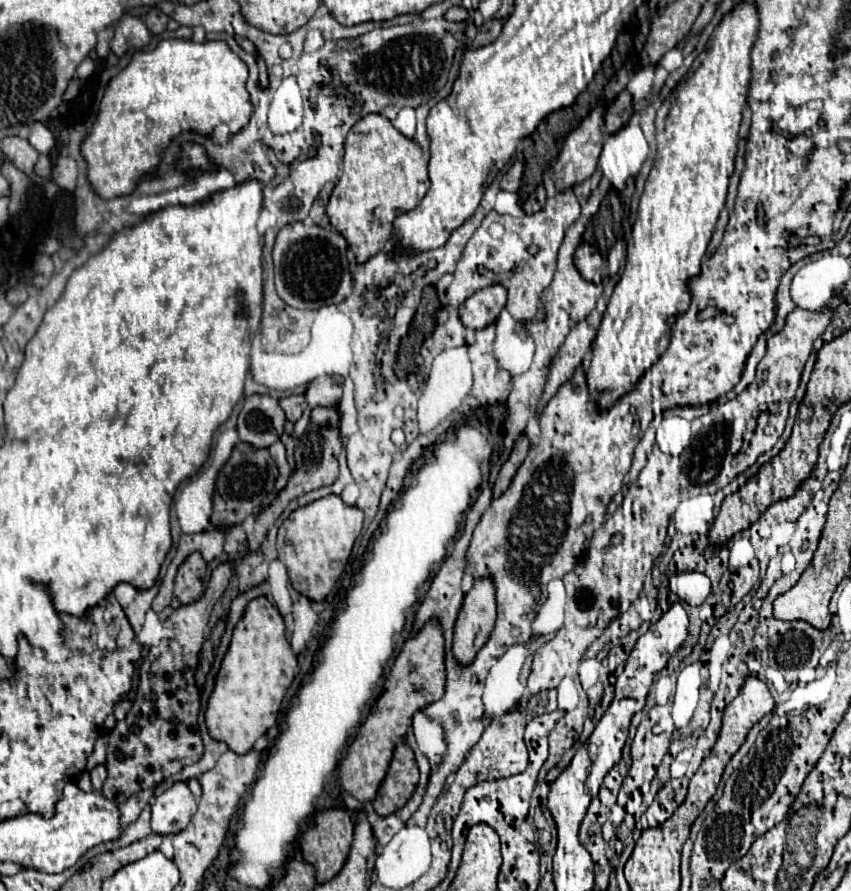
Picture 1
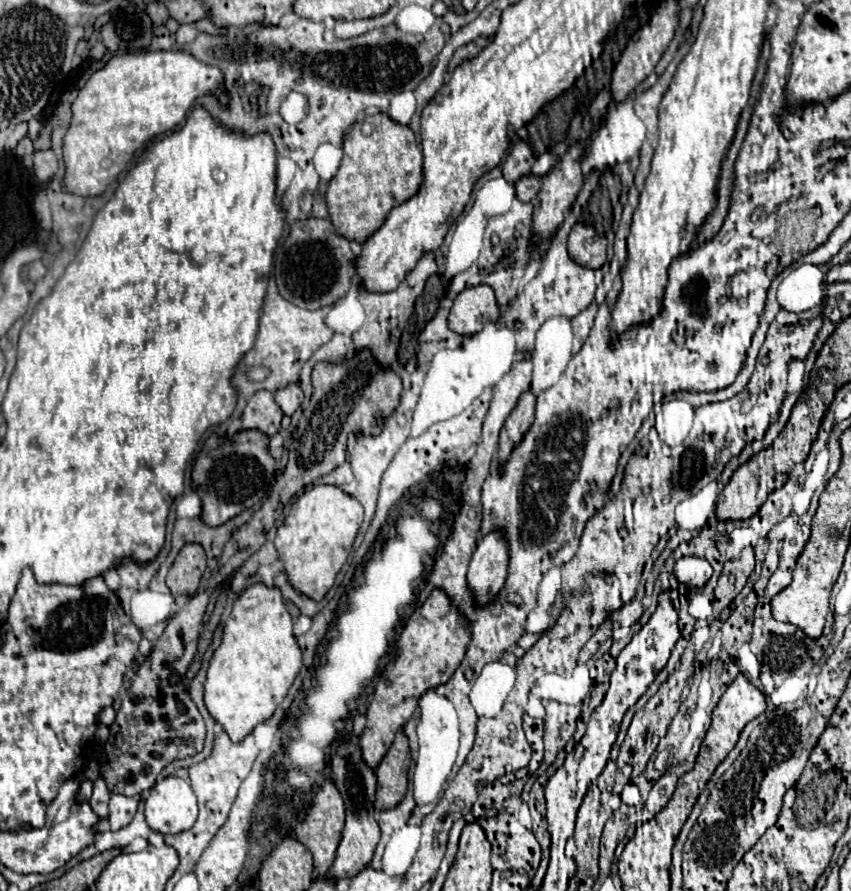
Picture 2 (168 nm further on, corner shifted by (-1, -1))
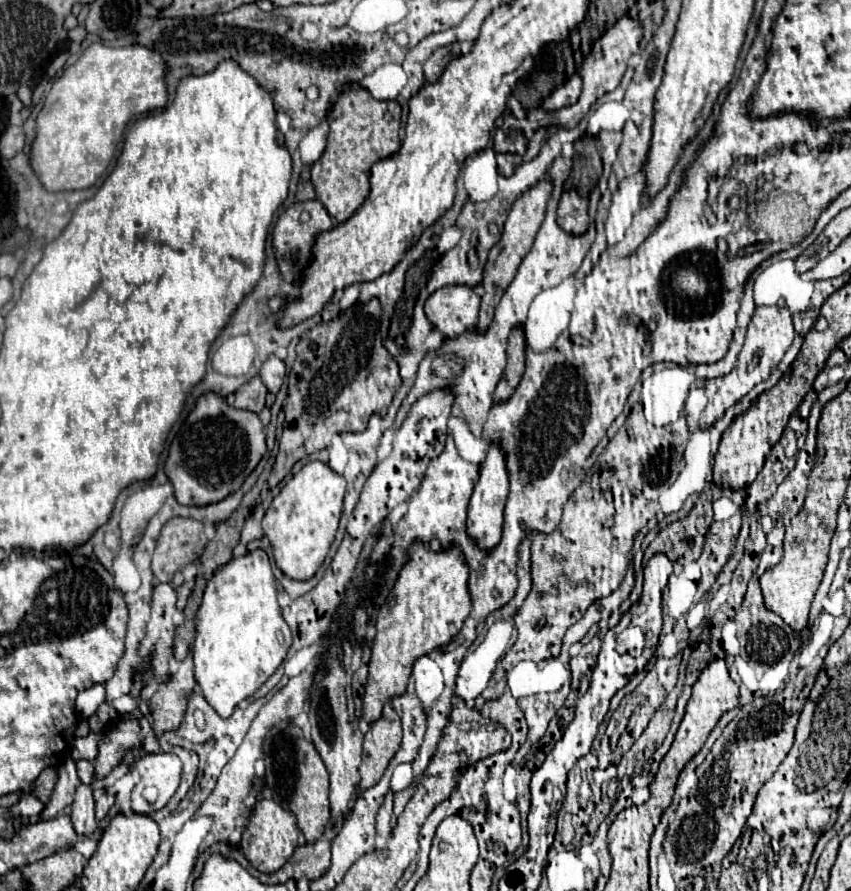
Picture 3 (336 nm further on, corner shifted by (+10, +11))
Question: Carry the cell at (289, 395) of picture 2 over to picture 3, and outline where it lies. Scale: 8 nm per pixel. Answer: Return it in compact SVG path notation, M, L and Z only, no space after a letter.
M269 355L267 361L263 363L261 367L261 373L259 373L261 381L265 383L265 387L271 391L271 393L277 393L279 387L283 385L283 379L285 379L285 363L275 357L275 355Z

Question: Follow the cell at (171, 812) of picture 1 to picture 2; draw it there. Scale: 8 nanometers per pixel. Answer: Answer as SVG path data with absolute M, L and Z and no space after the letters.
M172 775L152 787L146 799L146 823L162 835L188 831L198 817L196 795L188 781Z

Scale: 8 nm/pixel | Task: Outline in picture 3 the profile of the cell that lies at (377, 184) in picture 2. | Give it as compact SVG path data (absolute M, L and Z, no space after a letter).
M345 85L343 93L333 101L329 113L329 135L323 155L311 167L311 183L317 199L323 203L331 219L347 221L369 195L369 169L375 161L399 151L401 107L397 101L379 101L365 87Z

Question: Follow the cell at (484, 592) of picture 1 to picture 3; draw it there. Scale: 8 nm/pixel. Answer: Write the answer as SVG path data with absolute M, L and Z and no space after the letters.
M491 443L487 449L487 457L481 463L481 475L475 483L471 503L469 503L469 517L467 517L467 533L475 539L475 543L481 549L495 547L501 539L501 527L503 527L503 507L509 493L509 473L505 465L505 453L497 443Z

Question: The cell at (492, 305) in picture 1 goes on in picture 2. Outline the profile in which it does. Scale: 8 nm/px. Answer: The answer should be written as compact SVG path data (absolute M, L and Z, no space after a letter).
M478 285L468 287L468 291L462 291L454 299L448 325L460 335L474 335L482 331L486 323L498 321L498 317L500 309L494 289L490 285Z

